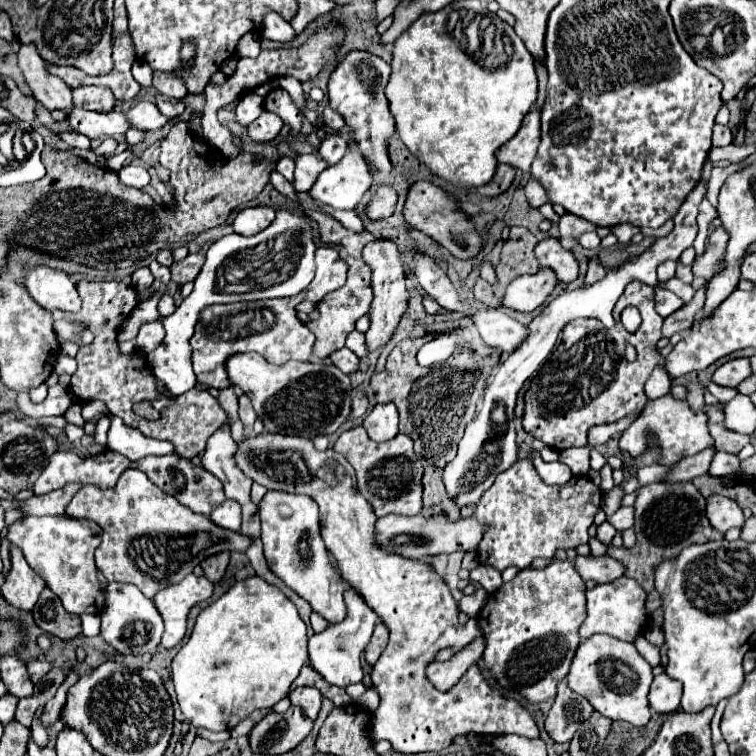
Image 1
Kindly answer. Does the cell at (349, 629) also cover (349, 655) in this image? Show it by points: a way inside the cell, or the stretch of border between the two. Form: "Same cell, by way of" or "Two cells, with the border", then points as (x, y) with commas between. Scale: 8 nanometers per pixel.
Same cell, by way of (351, 649)

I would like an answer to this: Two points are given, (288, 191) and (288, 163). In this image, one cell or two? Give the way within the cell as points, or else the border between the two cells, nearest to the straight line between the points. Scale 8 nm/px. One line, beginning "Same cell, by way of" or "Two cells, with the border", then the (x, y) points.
Two cells, with the border (275, 170), (279, 171), (279, 173), (281, 173), (281, 175), (285, 177), (287, 181), (292, 182)

